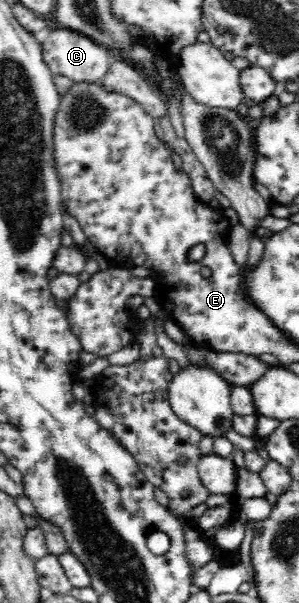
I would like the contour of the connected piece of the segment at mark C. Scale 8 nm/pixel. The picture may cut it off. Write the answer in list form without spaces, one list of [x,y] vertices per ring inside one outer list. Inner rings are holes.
[[[51,27],[51,32],[41,43],[44,63],[53,75],[65,75],[75,81],[100,82],[108,73],[111,62],[116,57],[108,47],[102,46],[87,35],[66,27]]]

